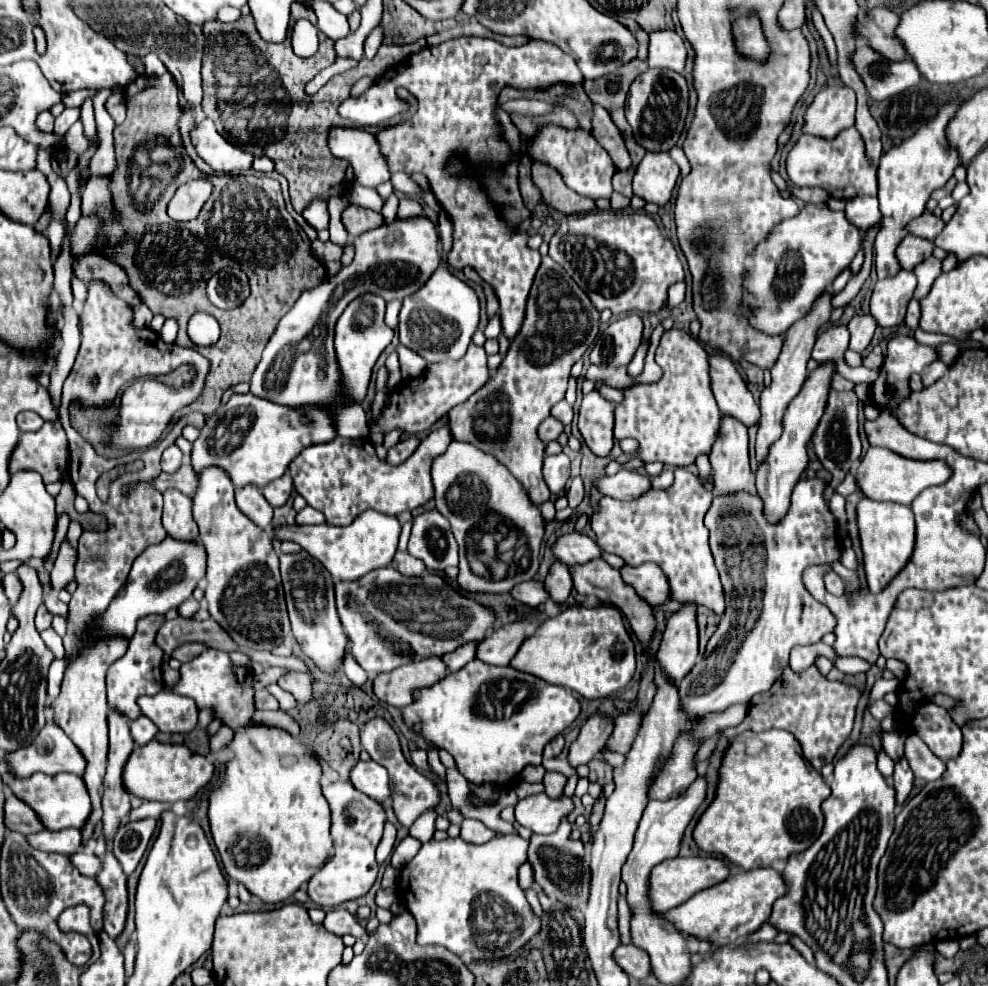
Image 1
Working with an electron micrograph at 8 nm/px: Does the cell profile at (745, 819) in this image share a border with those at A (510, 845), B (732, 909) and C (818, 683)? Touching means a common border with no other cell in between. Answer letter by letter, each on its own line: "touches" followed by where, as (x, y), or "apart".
A: apart
B: touches (757, 868)
C: touches (799, 745)

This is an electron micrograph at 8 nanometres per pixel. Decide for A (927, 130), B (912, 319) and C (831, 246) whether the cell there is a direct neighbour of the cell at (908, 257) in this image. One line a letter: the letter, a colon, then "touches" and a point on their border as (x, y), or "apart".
A: touches (895, 252)
B: apart
C: apart

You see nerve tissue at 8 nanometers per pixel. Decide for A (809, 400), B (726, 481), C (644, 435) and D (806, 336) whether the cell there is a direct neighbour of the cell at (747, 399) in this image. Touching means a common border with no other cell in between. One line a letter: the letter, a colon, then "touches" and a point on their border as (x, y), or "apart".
A: apart
B: touches (735, 418)
C: touches (710, 386)
D: touches (759, 411)

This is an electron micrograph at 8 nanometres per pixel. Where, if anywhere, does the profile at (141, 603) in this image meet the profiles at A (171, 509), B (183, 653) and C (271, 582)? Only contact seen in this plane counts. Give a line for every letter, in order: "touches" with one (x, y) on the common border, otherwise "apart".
A: touches (181, 540)
B: apart
C: touches (206, 559)

